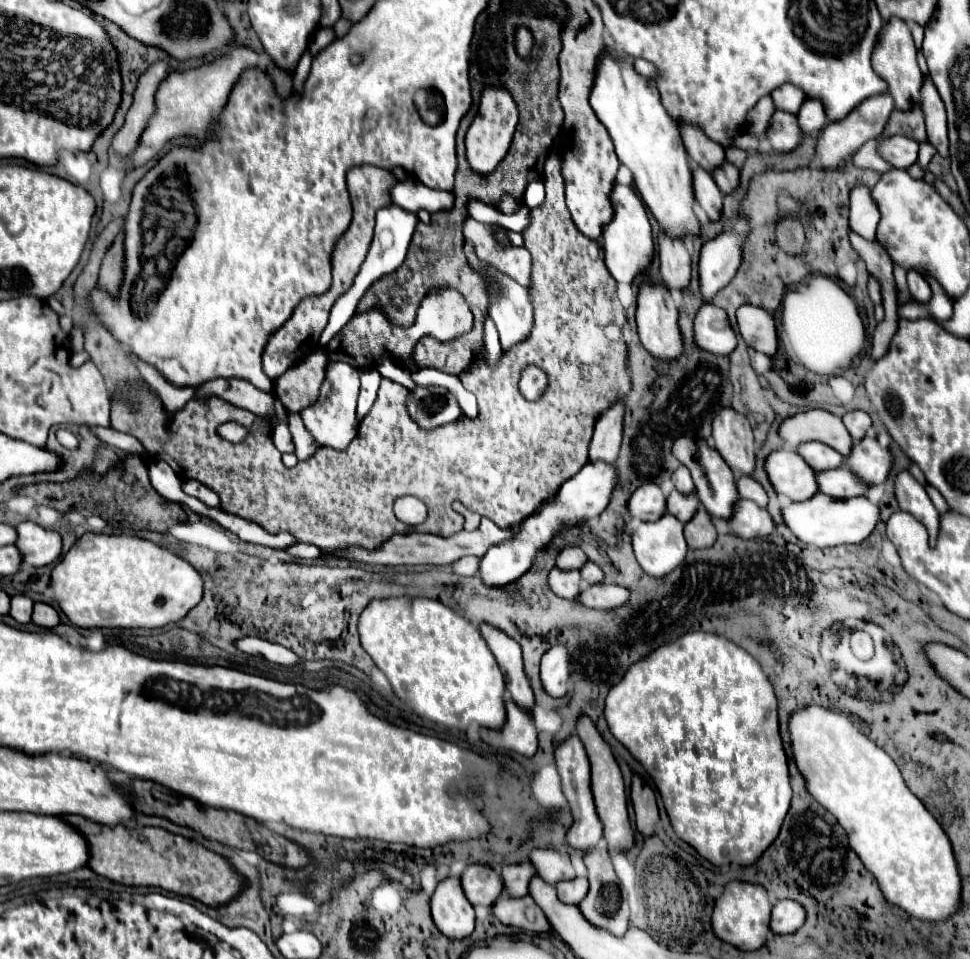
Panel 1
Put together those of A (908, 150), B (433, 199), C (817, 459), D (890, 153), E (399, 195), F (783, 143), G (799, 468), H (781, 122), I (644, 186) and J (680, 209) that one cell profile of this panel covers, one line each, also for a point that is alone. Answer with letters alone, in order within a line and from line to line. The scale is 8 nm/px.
A D
B E
C
F H
G
I J

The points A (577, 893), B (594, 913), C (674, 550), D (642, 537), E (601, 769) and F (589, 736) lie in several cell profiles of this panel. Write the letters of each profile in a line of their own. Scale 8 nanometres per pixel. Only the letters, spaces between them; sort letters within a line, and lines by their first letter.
A
B
C D
E F

